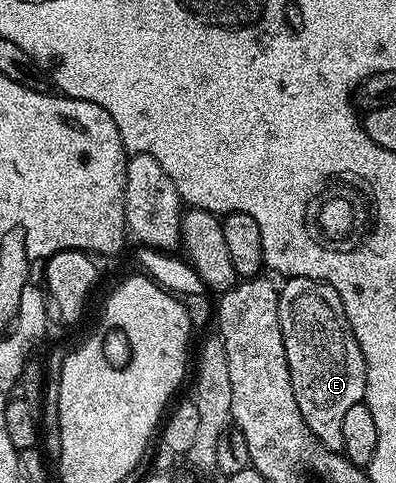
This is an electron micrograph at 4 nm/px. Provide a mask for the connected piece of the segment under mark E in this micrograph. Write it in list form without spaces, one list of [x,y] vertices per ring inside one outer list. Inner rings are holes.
[[[288,277],[278,290],[278,314],[296,407],[300,407],[304,423],[308,423],[308,429],[316,435],[318,442],[333,453],[341,453],[344,447],[344,415],[350,408],[363,404],[366,395],[366,360],[348,323],[348,315],[344,315],[344,303],[328,283],[307,277]]]

